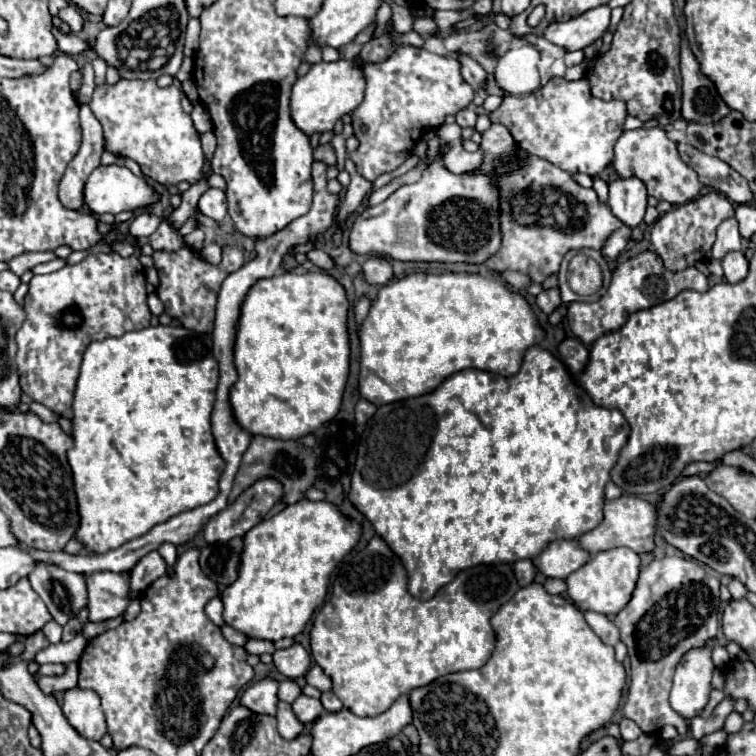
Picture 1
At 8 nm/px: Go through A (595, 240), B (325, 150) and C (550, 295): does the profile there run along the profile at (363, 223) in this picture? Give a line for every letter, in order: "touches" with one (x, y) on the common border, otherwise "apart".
A: touches (499, 212)
B: apart
C: apart

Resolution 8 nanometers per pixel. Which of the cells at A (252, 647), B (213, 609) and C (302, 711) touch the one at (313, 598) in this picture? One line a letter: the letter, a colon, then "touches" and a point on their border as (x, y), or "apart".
A: touches (262, 639)
B: touches (222, 610)
C: apart

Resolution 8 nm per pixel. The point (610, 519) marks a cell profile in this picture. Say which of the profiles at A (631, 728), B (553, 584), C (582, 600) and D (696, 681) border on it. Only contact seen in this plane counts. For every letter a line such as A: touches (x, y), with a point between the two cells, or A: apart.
A: apart
B: apart
C: touches (617, 547)
D: apart

